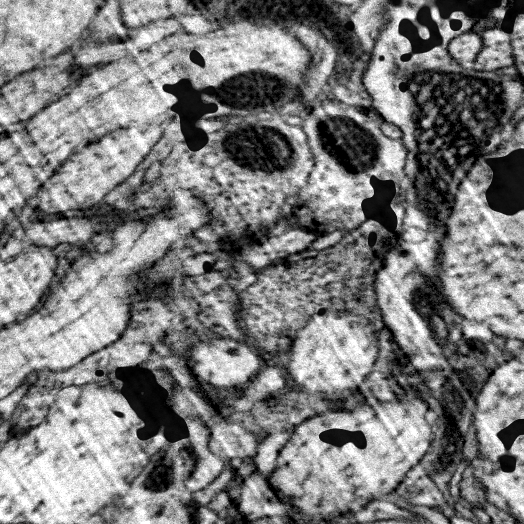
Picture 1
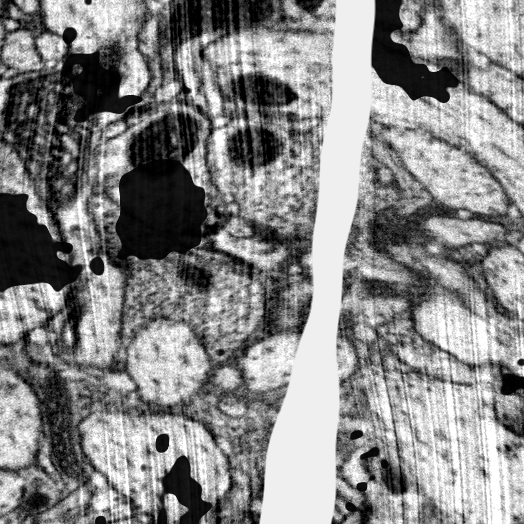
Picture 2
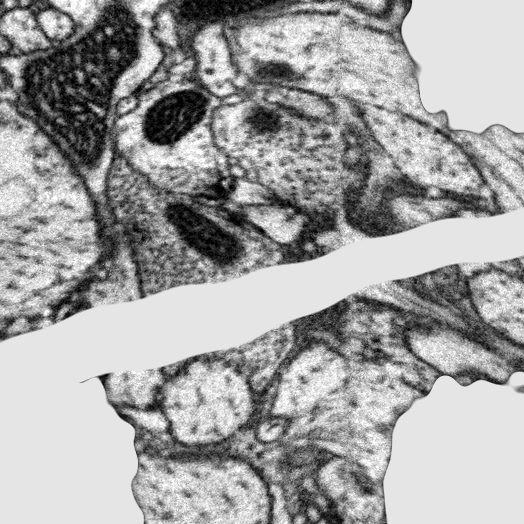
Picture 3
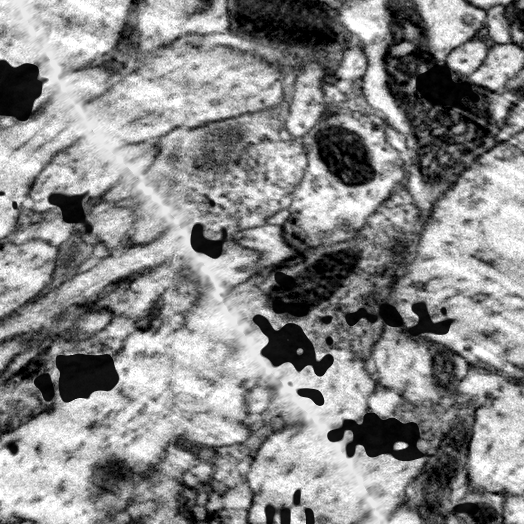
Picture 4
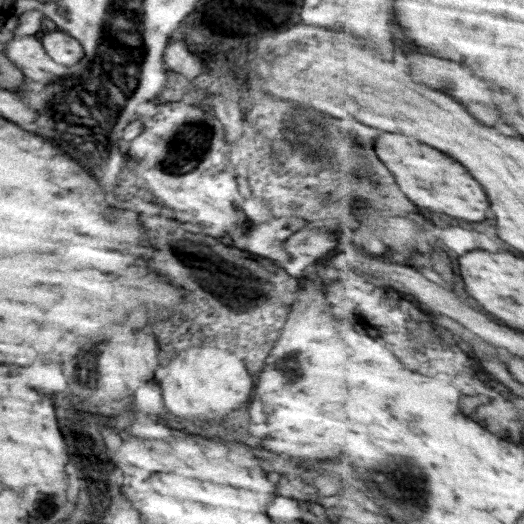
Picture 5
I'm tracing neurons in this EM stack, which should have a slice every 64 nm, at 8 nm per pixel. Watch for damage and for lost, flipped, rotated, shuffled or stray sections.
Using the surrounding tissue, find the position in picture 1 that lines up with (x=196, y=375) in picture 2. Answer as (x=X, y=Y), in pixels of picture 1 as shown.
(x=297, y=377)

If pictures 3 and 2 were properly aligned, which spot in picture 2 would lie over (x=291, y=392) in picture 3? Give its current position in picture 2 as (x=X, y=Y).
(x=259, y=371)

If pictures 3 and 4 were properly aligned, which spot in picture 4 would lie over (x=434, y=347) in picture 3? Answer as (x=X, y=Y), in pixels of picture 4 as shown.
(x=88, y=319)

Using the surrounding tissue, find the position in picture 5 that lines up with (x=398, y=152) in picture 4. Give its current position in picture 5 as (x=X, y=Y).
(x=131, y=143)

